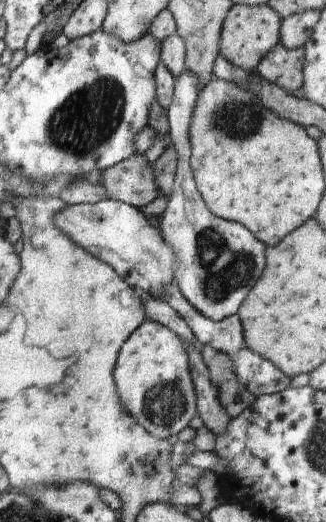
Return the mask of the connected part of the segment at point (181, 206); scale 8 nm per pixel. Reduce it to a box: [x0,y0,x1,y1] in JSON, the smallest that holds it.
[161,70,265,322]

